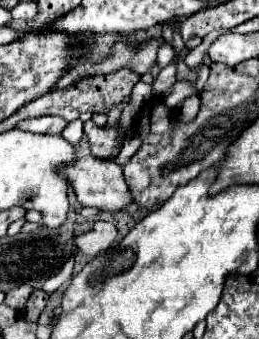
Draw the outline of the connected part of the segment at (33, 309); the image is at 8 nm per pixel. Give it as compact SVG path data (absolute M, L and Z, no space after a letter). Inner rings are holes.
M36 291L36 293L32 293L32 297L28 299L26 309L24 309L24 319L36 323L38 317L40 317L40 313L42 313L44 307L46 307L46 301L48 301L48 297L46 297L44 291Z

